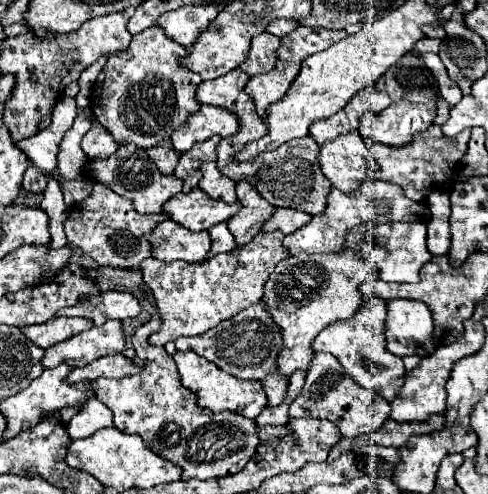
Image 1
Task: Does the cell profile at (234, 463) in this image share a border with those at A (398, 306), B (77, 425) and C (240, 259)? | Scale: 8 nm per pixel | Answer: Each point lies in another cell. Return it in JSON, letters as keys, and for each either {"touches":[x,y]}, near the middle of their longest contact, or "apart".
{"A":"apart","B":{"touches":[106,407]},"C":{"touches":[156,331]}}

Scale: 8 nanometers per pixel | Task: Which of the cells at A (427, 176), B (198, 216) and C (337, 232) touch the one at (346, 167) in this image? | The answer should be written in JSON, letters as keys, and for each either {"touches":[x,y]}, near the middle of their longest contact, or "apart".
{"A":{"touches":[373,160]},"B":"apart","C":{"touches":[353,189]}}

